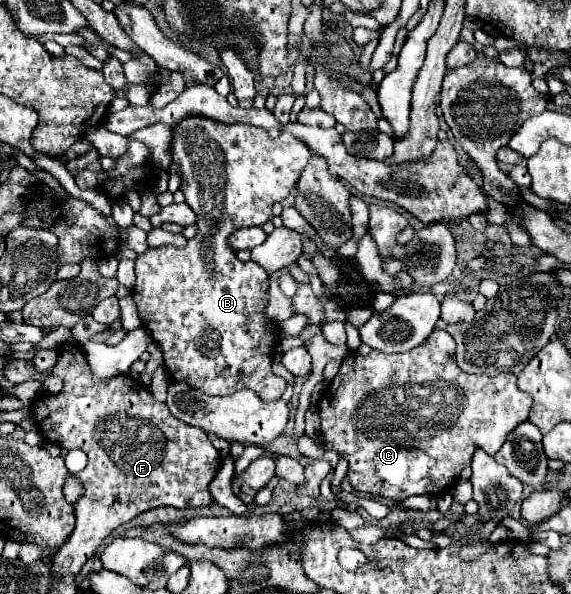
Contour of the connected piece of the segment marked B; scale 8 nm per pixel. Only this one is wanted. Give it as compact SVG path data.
M187 116L173 126L171 156L173 160L169 174L181 176L179 190L185 194L185 202L191 206L191 210L197 212L199 234L191 238L187 246L149 248L135 260L137 284L133 290L133 300L137 304L139 318L159 344L164 366L172 380L187 382L189 386L211 396L227 396L249 388L261 400L273 402L281 398L287 382L271 372L271 354L279 344L281 334L277 324L265 316L265 306L269 302L269 274L252 260L237 260L227 240L237 228L261 226L271 220L271 206L291 194L303 168L307 166L311 152L295 136L289 136L289 132L281 132L279 138L271 140L267 130L257 126L241 122L223 124L205 116Z

